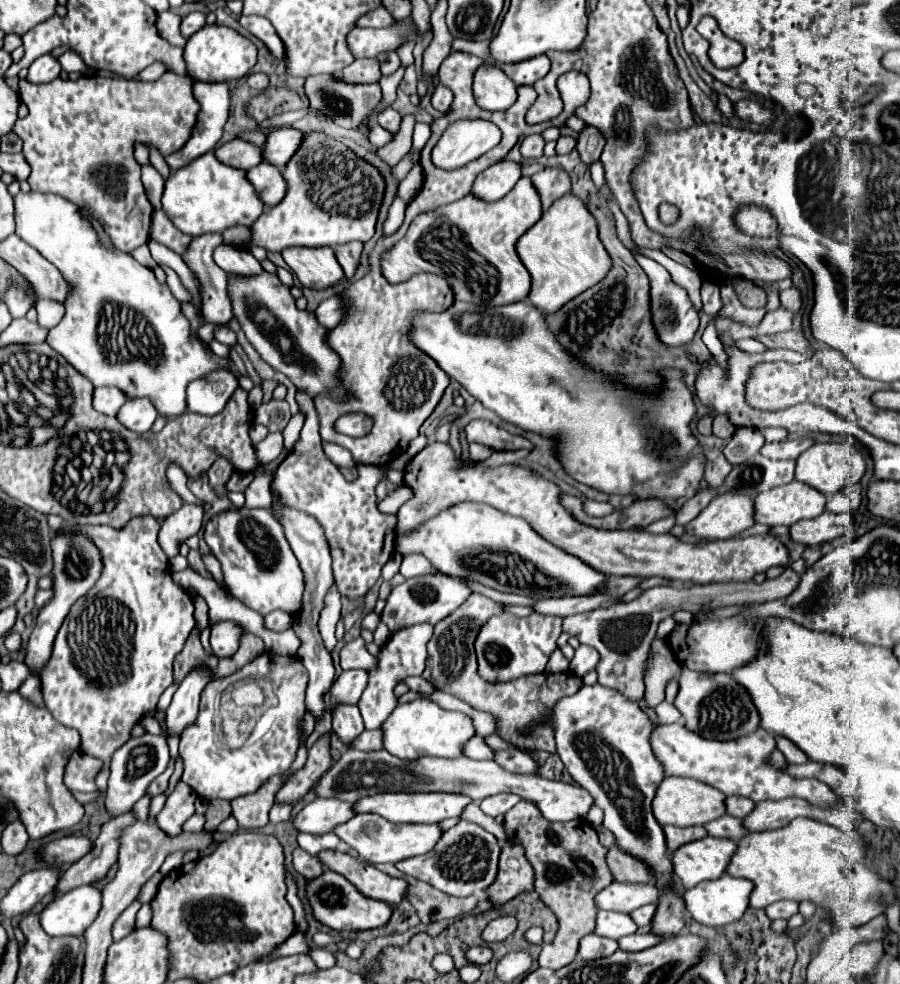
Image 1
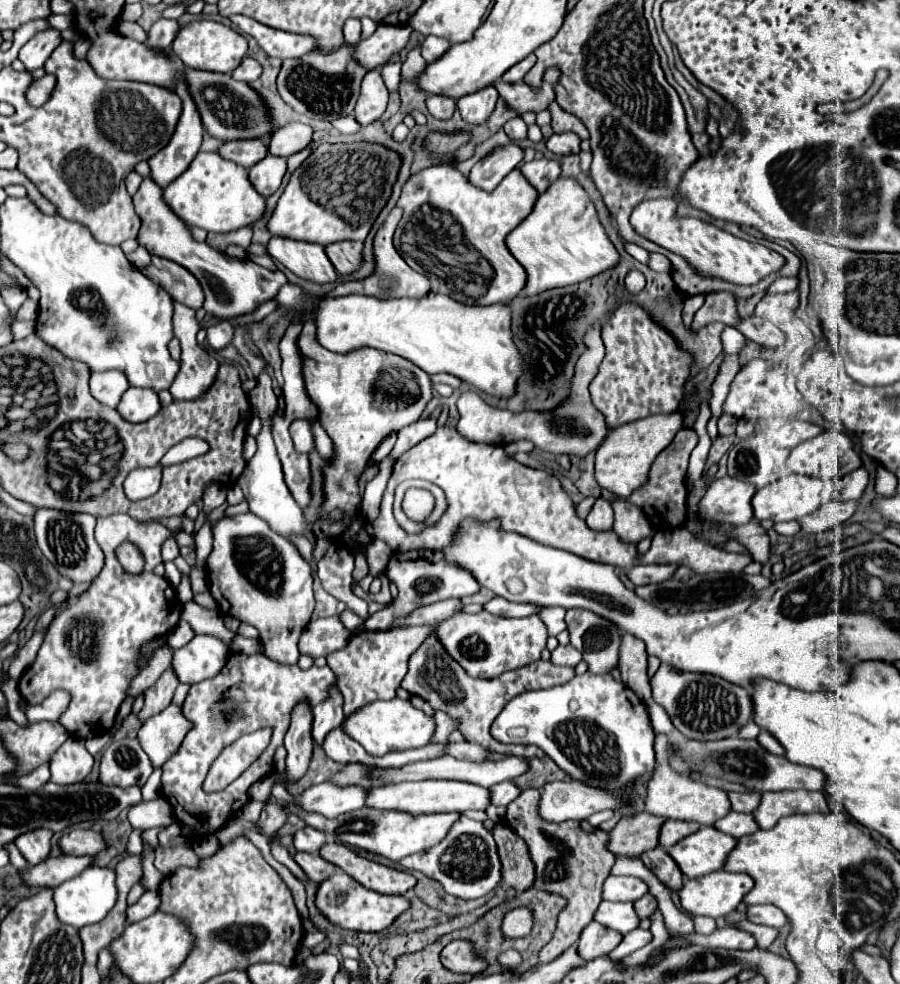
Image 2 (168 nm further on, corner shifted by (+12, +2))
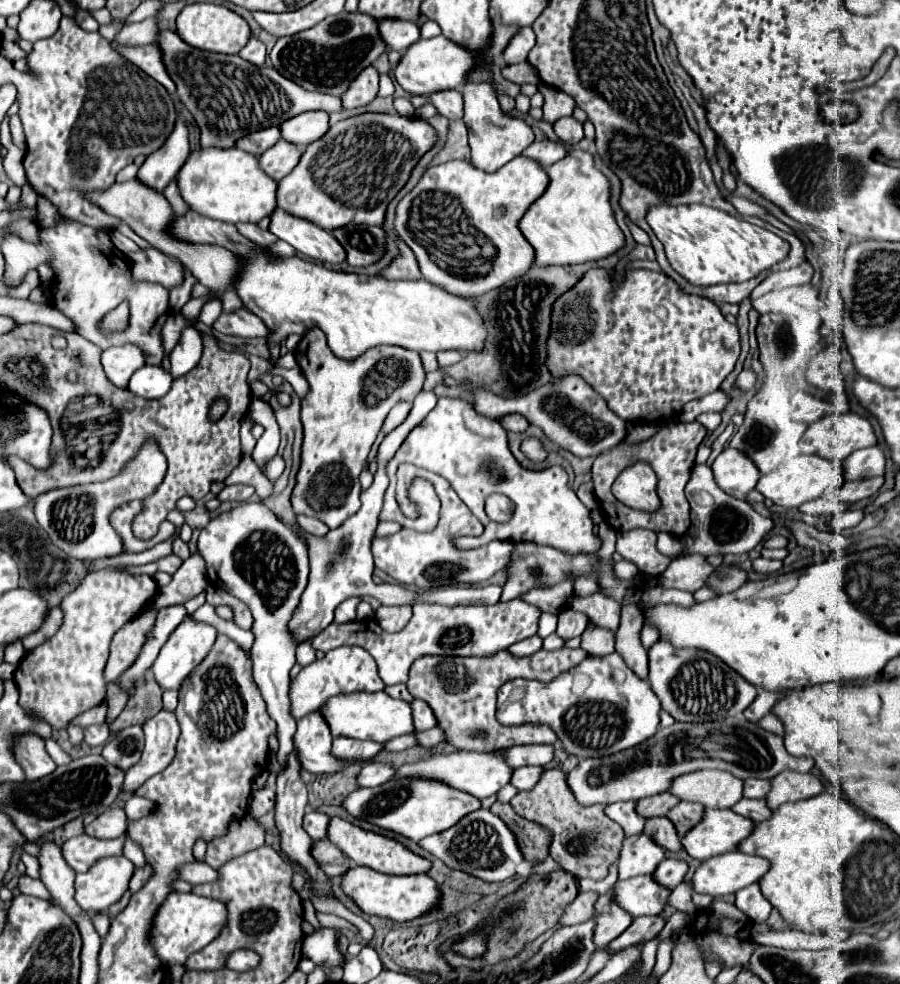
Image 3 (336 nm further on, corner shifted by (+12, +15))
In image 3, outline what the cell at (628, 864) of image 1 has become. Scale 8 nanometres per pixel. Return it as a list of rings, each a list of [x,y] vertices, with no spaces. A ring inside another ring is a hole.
[[[662,792],[644,800],[638,800],[638,814],[644,818],[652,818],[652,816],[666,816],[670,808],[674,808],[680,802],[680,798],[676,798],[670,792]]]

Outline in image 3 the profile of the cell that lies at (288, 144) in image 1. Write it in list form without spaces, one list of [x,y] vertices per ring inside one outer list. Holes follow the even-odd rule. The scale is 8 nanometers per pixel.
[[[322,110],[302,112],[280,126],[282,138],[298,146],[308,146],[310,142],[316,142],[328,132],[328,118],[328,112]]]

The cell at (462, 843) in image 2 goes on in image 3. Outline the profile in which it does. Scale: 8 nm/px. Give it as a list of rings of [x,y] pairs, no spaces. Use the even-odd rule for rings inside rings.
[[[484,808],[464,816],[456,826],[420,840],[420,846],[430,854],[438,856],[446,866],[468,872],[486,882],[500,882],[512,878],[516,874],[516,866],[524,860],[516,844],[514,832],[504,824],[504,820]]]

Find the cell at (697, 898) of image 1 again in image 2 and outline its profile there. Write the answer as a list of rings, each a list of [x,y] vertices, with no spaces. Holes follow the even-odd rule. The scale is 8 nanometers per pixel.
[[[720,869],[686,881],[680,891],[680,903],[682,909],[692,917],[706,915],[718,919],[732,913],[752,885],[754,881],[750,875]]]

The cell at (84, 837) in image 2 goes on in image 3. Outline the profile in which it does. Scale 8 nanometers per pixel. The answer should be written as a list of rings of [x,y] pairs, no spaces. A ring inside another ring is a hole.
[[[108,808],[92,824],[86,826],[86,834],[96,838],[118,838],[126,832],[128,816],[122,808]]]

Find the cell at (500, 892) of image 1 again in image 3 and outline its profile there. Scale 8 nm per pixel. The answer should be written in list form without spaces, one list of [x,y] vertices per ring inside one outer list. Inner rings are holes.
[[[494,802],[490,810],[496,816],[500,816],[508,824],[508,828],[516,834],[518,846],[526,860],[532,860],[532,862],[546,860],[548,844],[552,842],[552,836],[546,828],[540,828],[540,824],[534,824],[532,820],[524,820],[522,816],[518,816],[514,812],[514,808],[510,804]]]

